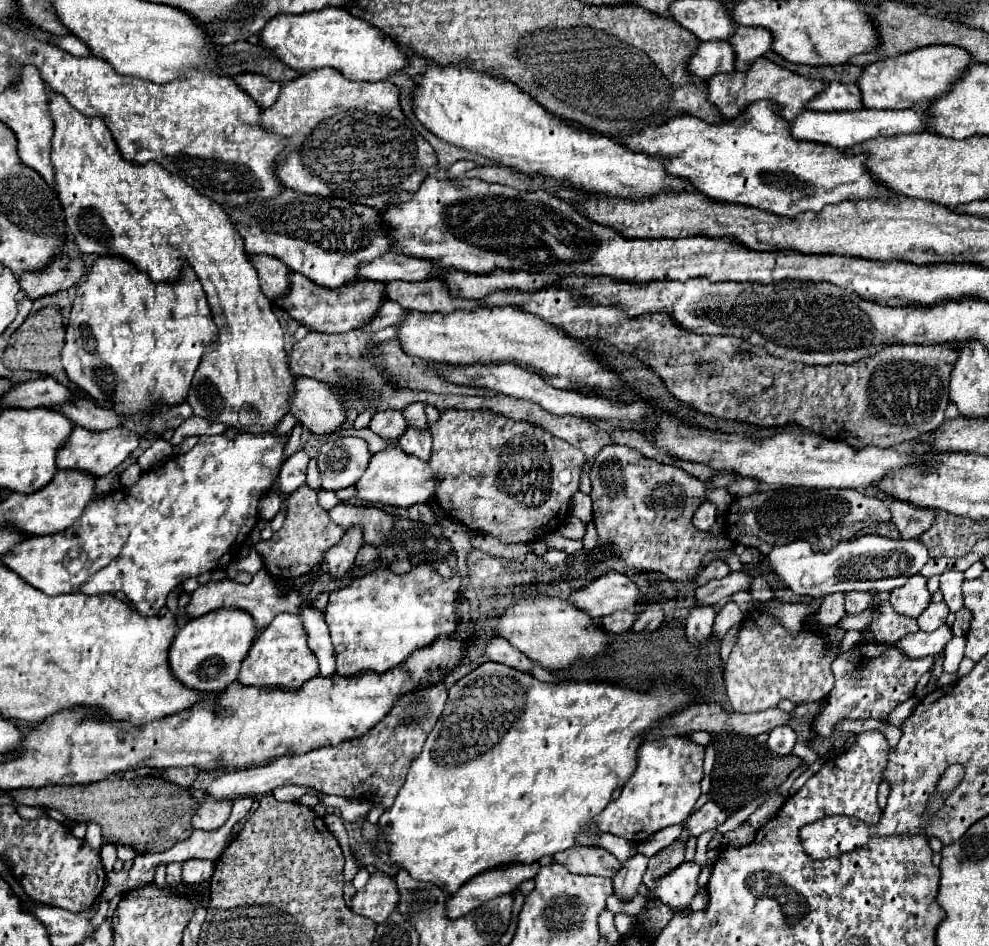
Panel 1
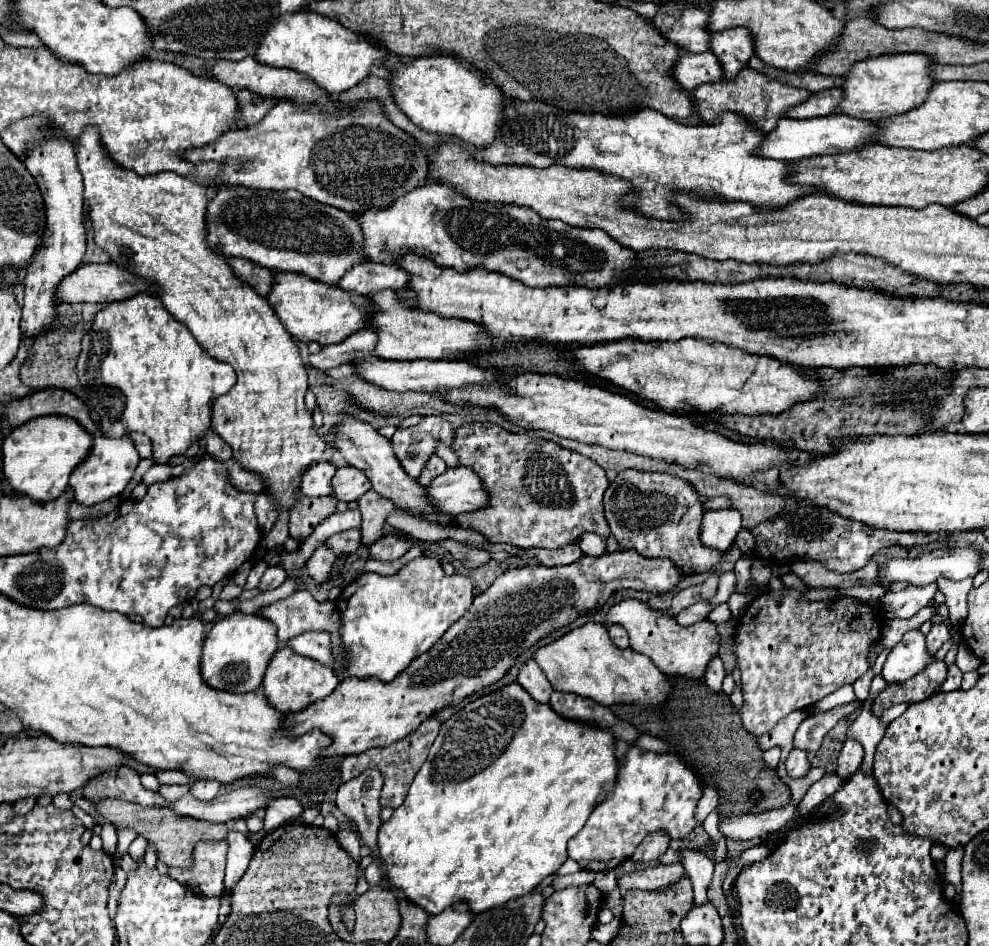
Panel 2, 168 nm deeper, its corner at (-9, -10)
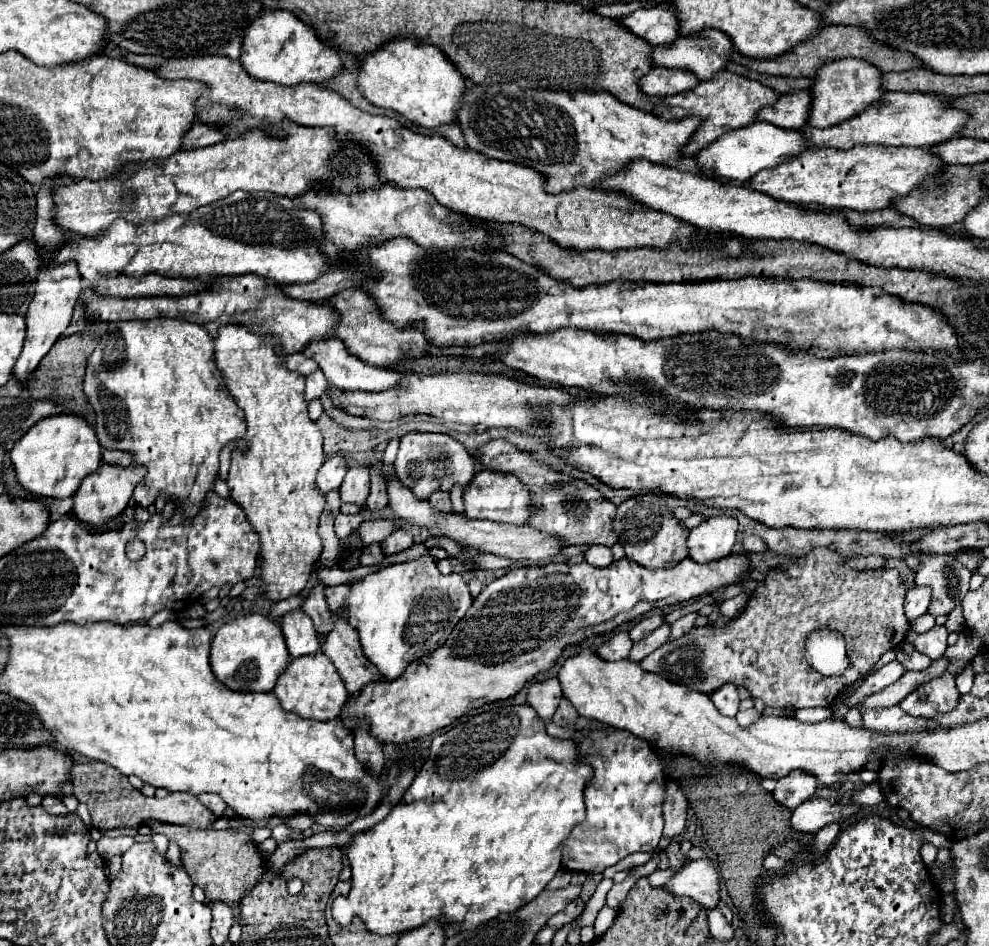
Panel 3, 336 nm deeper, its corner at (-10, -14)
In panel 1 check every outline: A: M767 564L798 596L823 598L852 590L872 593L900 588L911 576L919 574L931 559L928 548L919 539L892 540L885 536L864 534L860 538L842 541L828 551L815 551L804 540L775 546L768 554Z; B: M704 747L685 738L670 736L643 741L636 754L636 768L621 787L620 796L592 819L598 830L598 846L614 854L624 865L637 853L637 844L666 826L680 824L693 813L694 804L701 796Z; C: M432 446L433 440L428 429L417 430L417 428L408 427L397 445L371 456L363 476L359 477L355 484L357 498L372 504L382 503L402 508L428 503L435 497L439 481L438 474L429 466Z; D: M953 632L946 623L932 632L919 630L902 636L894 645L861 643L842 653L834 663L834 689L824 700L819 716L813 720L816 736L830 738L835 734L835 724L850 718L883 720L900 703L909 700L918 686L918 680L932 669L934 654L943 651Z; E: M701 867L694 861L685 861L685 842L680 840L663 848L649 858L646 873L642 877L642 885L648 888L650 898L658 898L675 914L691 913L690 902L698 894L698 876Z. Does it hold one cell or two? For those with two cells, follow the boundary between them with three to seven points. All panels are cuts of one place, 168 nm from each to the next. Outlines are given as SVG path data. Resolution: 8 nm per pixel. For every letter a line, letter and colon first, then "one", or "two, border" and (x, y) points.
A: one
B: two, border (600, 835), (612, 833), (616, 836), (624, 837), (636, 845)
C: two, border (396, 445), (403, 451), (428, 462)
D: two, border (892, 645), (911, 659), (933, 655)
E: two, border (684, 862), (656, 883), (653, 893), (657, 897)

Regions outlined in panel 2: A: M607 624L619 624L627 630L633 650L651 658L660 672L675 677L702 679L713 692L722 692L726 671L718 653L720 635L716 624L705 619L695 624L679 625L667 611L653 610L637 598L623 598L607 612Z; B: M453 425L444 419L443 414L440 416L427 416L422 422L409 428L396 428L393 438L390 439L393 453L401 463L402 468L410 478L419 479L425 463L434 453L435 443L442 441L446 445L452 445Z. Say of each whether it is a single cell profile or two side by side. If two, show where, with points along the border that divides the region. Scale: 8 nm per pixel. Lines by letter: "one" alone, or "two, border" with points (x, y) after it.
A: two, border (717, 653), (708, 661), (702, 678)
B: one

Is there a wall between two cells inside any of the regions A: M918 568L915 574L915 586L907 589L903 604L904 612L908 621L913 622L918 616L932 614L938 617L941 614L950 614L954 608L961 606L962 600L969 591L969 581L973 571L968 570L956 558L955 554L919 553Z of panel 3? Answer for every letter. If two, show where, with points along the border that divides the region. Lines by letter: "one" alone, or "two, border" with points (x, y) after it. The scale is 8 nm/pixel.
A: two, border (915, 585), (925, 585), (931, 591), (927, 611)

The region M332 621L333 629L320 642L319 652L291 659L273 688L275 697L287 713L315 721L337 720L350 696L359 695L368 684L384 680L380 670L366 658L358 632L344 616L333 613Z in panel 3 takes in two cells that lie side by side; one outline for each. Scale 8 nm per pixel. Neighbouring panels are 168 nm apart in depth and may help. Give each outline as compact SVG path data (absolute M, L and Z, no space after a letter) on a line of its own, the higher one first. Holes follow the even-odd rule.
M332 614L333 629L320 642L320 650L330 658L350 696L359 695L366 685L383 681L380 670L366 658L358 632L344 616Z
M321 650L316 654L291 659L290 665L277 680L273 692L275 697L278 697L282 709L287 713L294 713L301 718L314 719L315 721L339 719L342 707L346 705L350 697L334 664Z

